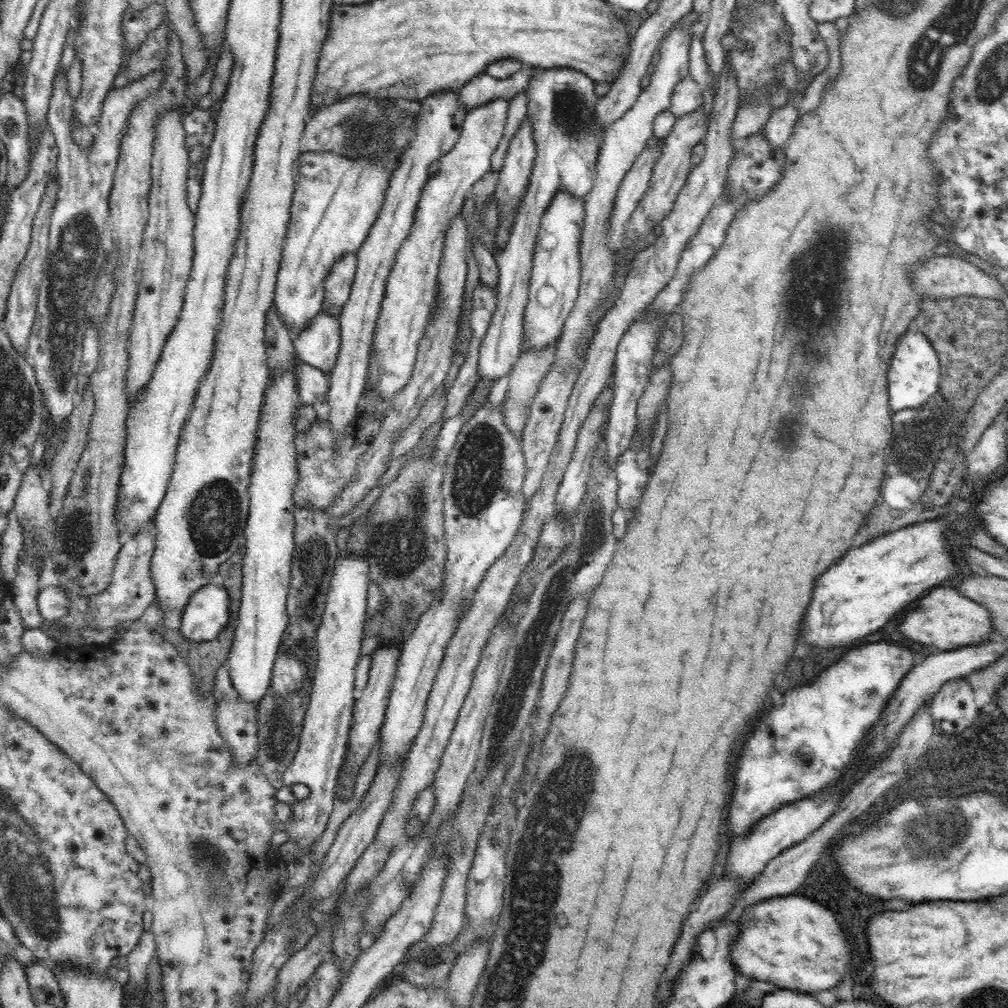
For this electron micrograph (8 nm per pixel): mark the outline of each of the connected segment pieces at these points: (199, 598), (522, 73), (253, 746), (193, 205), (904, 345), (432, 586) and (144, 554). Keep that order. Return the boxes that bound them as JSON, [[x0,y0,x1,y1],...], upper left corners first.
[[179,584,230,640],[458,66,533,110],[212,664,259,766],[183,109,215,212],[887,320,940,414],[336,441,447,644],[88,521,156,630]]

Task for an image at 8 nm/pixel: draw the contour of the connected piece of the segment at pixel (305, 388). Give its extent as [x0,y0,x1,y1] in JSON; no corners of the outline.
[295,363,329,405]

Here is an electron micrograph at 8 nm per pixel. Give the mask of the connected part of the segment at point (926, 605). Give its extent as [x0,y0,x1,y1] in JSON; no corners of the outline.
[900,588,992,651]

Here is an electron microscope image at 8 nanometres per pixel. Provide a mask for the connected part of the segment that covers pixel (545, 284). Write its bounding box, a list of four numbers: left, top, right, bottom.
[523,190,584,350]

